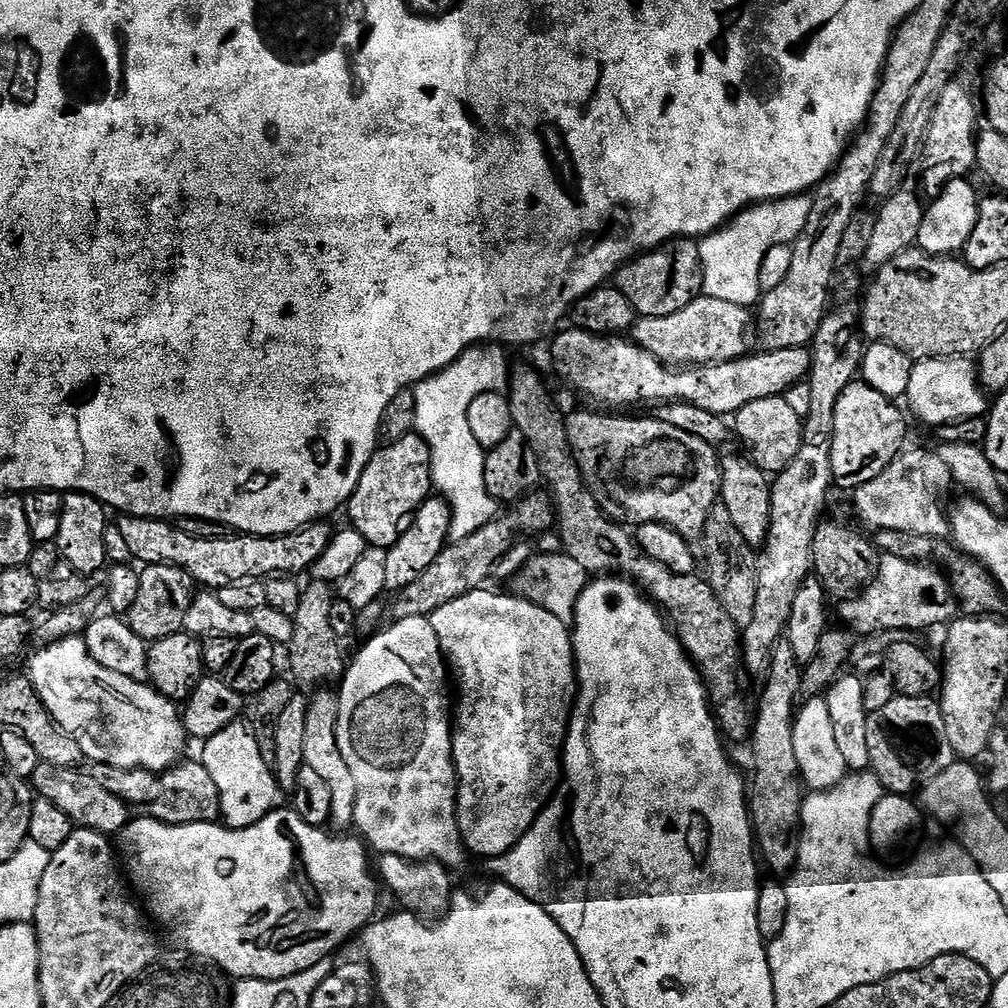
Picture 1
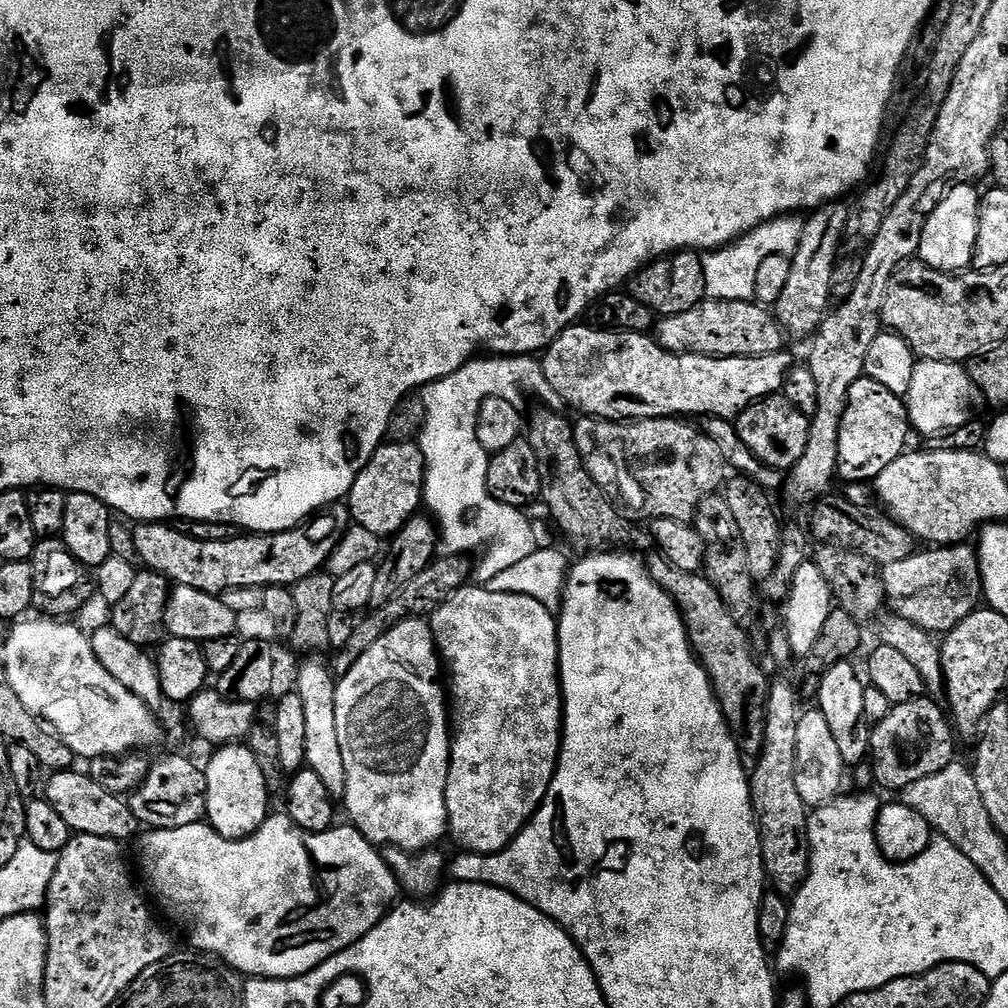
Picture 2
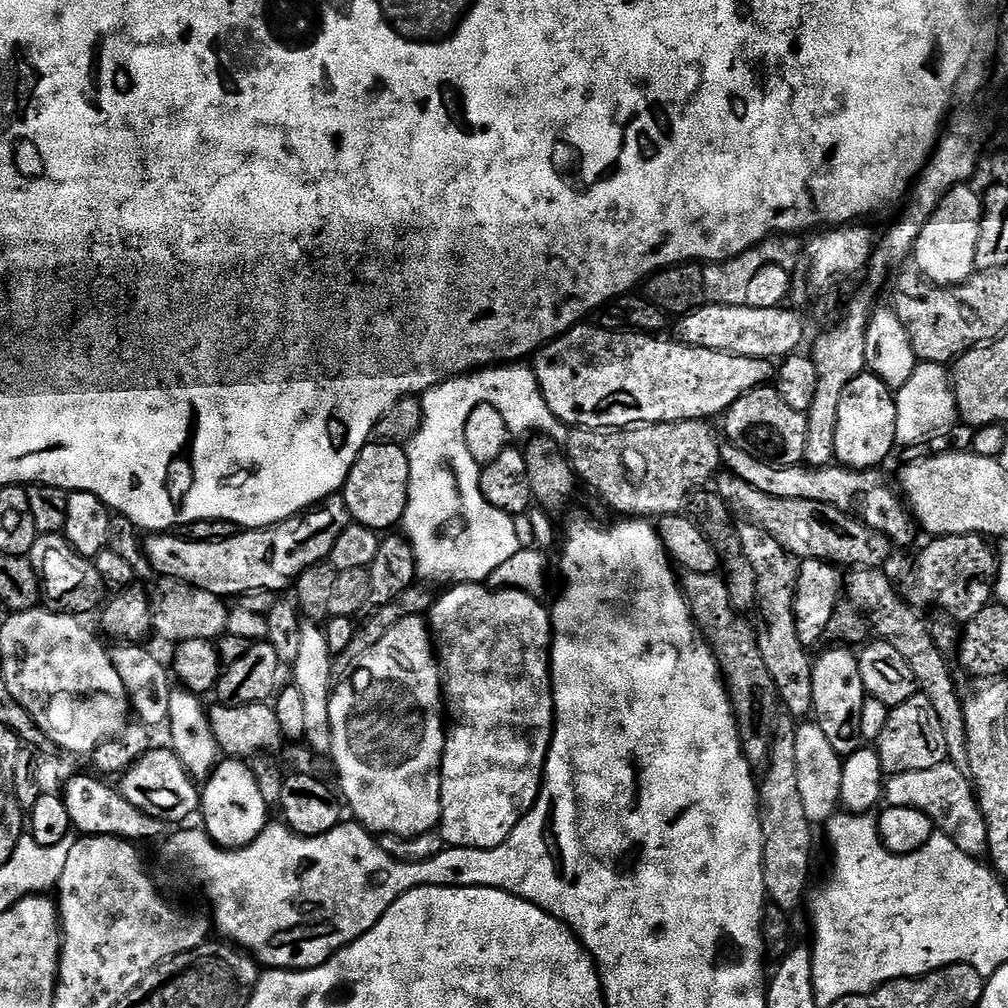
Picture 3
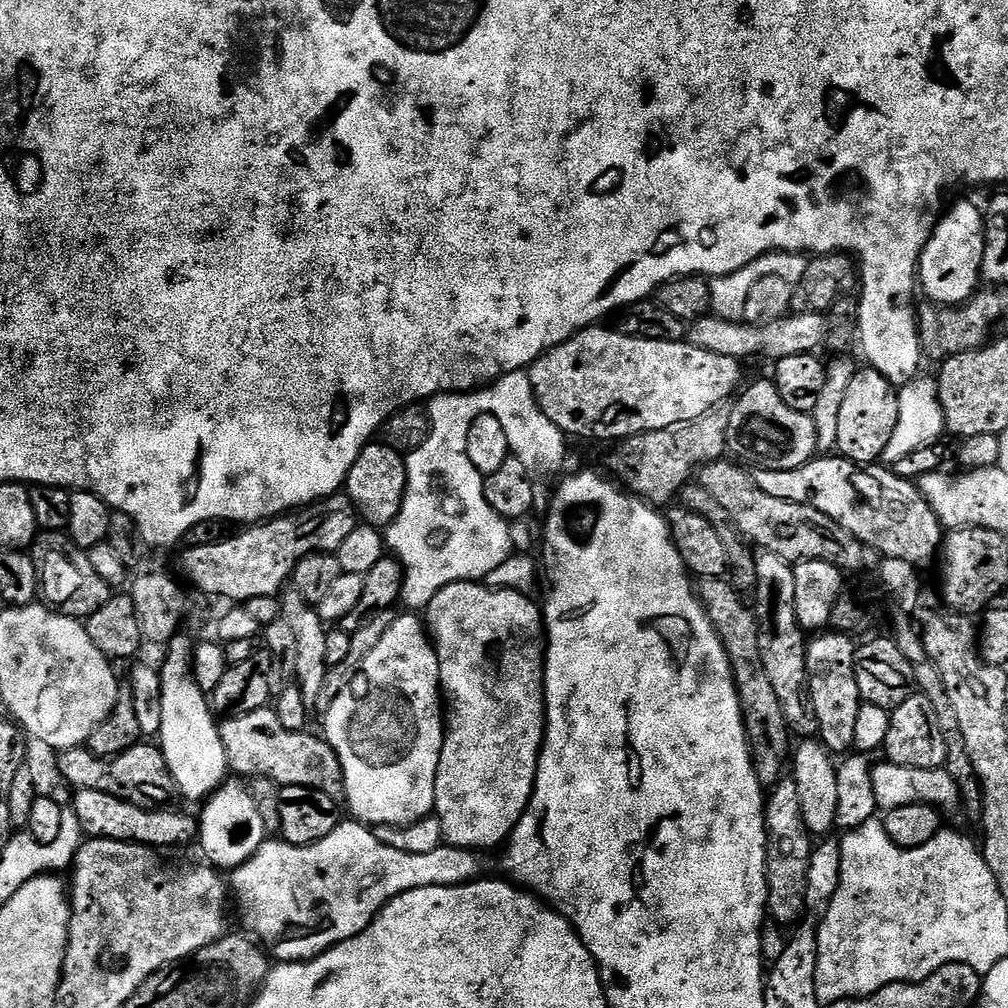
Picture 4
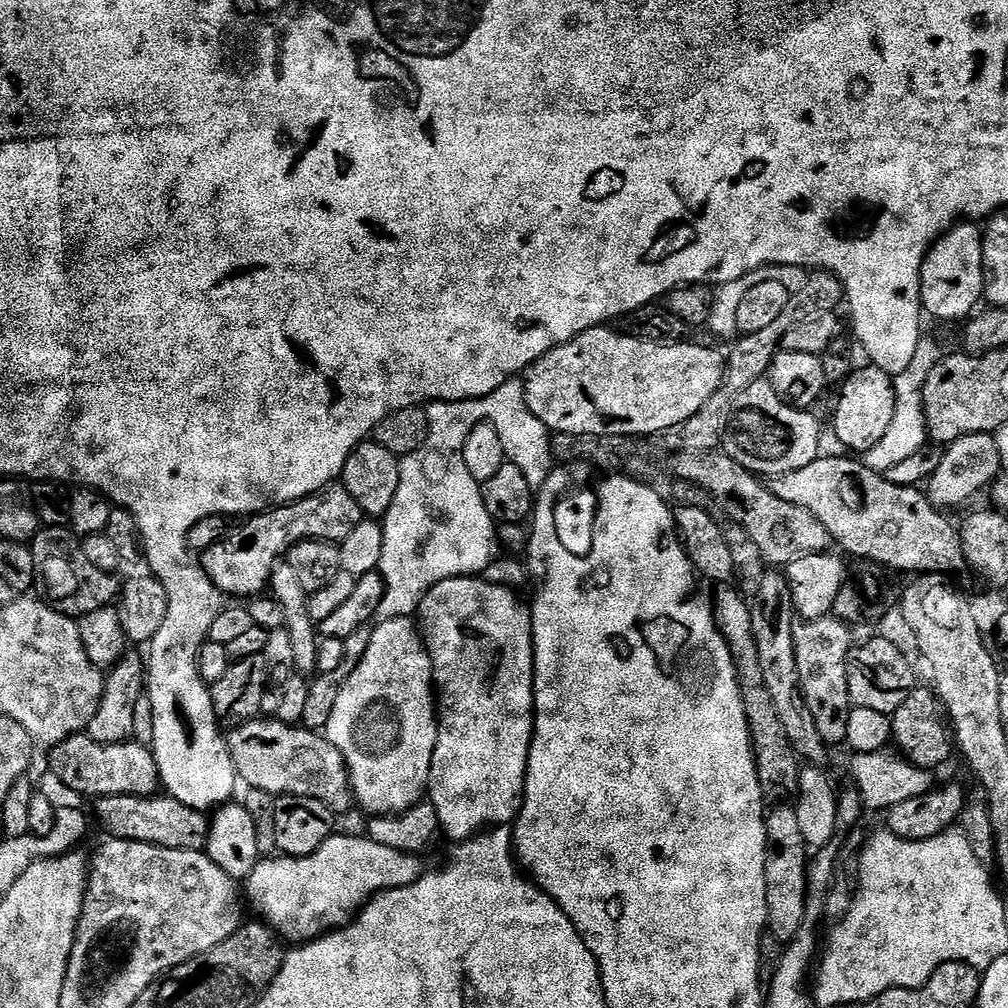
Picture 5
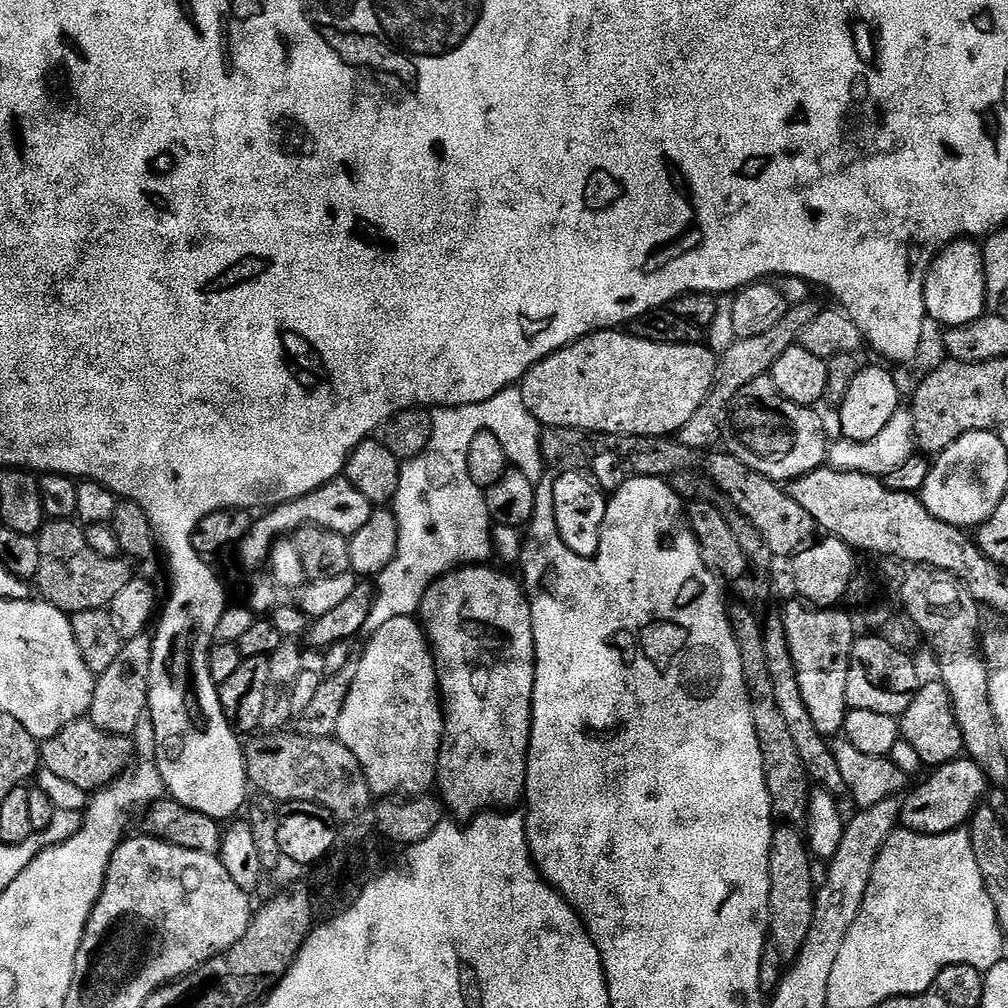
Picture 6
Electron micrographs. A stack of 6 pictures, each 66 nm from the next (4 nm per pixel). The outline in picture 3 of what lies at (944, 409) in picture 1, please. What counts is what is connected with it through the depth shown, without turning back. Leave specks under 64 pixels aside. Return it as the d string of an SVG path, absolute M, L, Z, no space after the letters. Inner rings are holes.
M921 363L910 374L910 382L895 393L897 445L912 448L915 444L924 444L935 436L944 436L955 424L958 424L956 395L952 389L952 378L949 369L943 364Z

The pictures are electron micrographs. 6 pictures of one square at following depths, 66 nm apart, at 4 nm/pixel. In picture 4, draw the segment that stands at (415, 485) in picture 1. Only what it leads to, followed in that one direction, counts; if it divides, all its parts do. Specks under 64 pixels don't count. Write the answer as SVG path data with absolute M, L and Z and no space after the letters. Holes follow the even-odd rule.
M369 442L365 444L348 472L346 494L352 499L359 519L365 525L384 530L396 520L407 485L408 466L405 457L388 444Z

